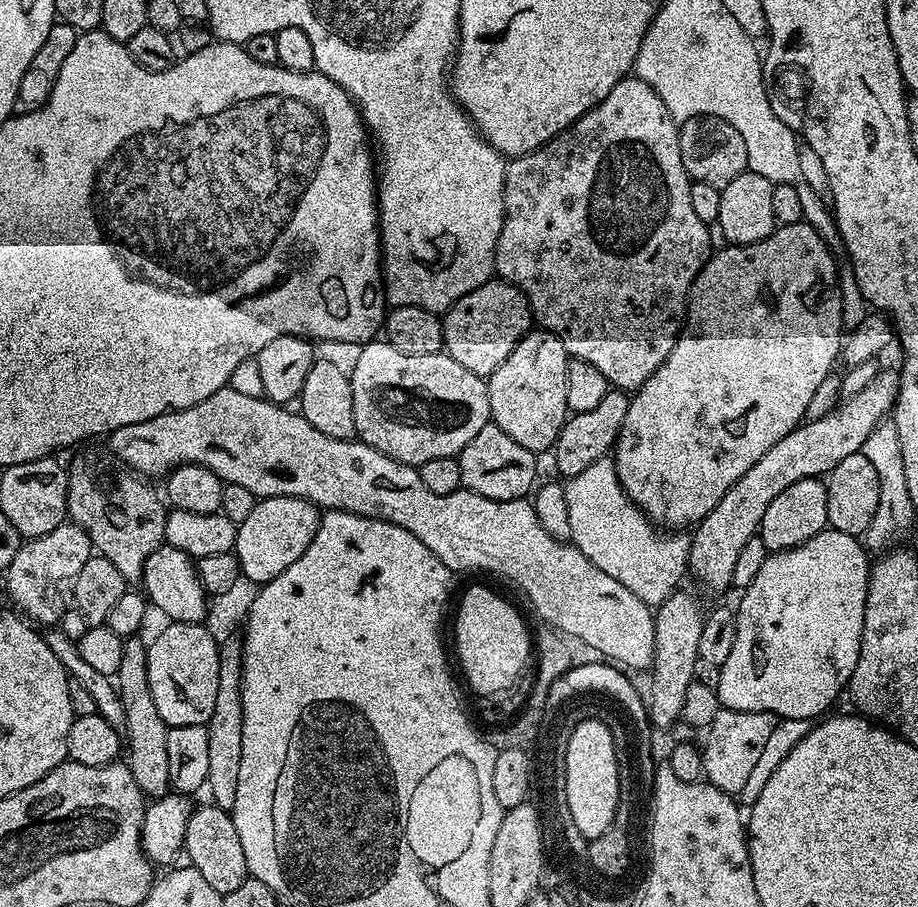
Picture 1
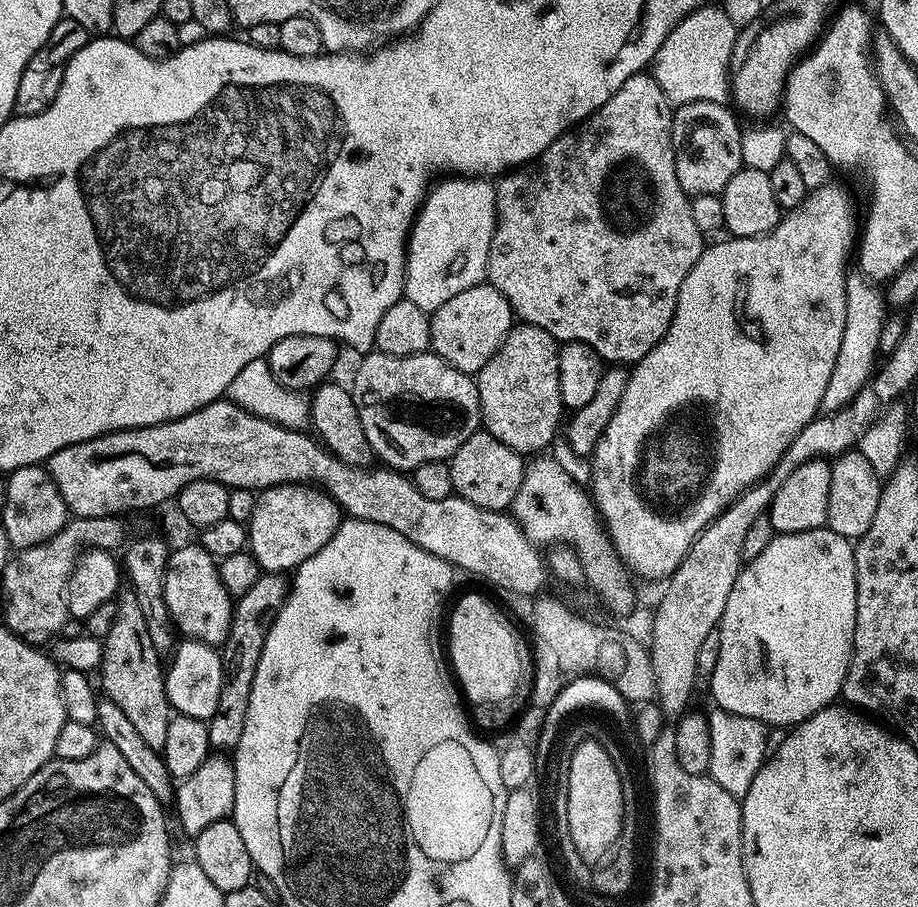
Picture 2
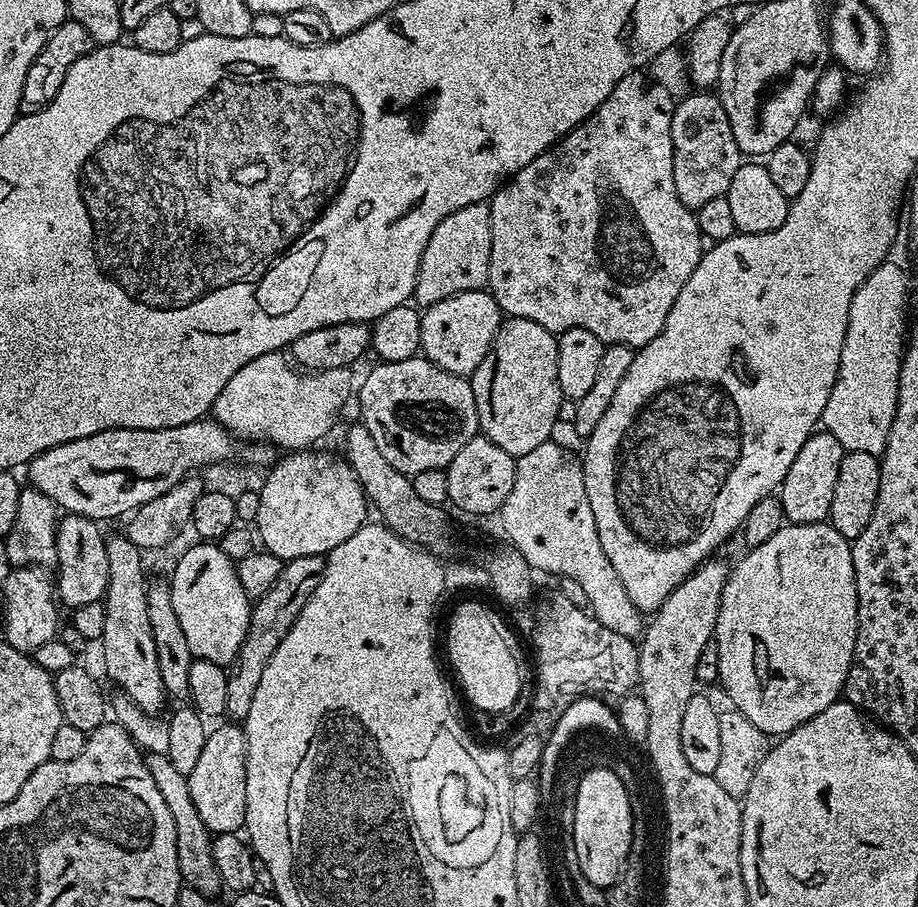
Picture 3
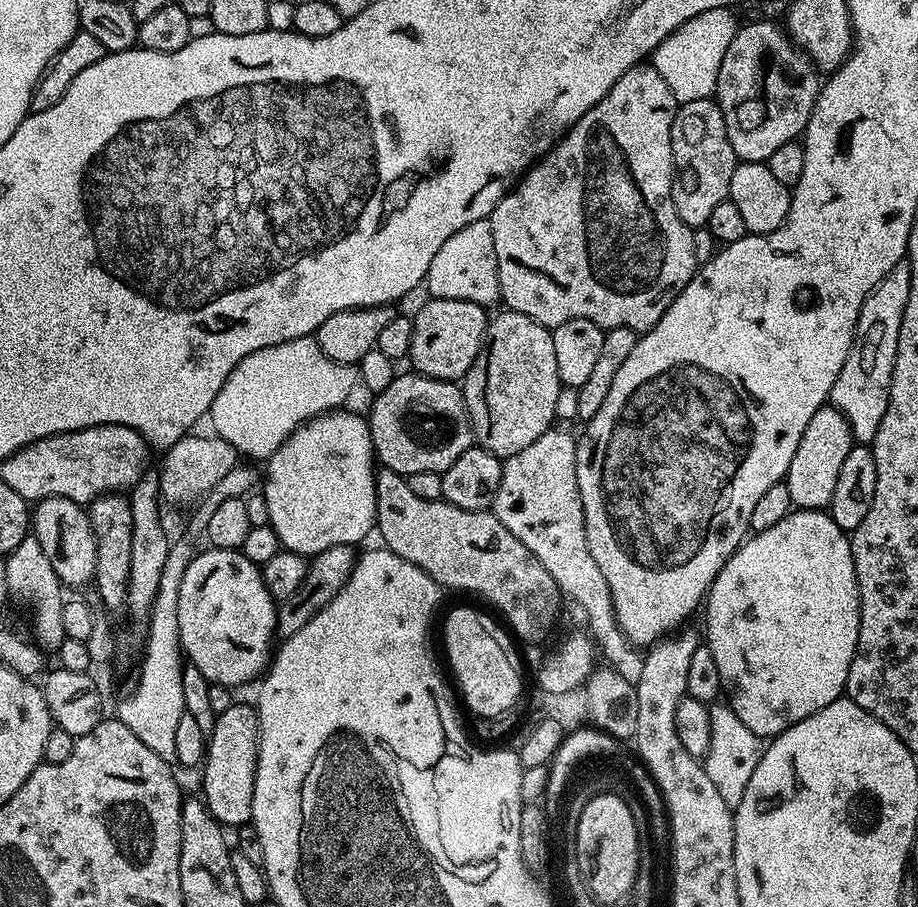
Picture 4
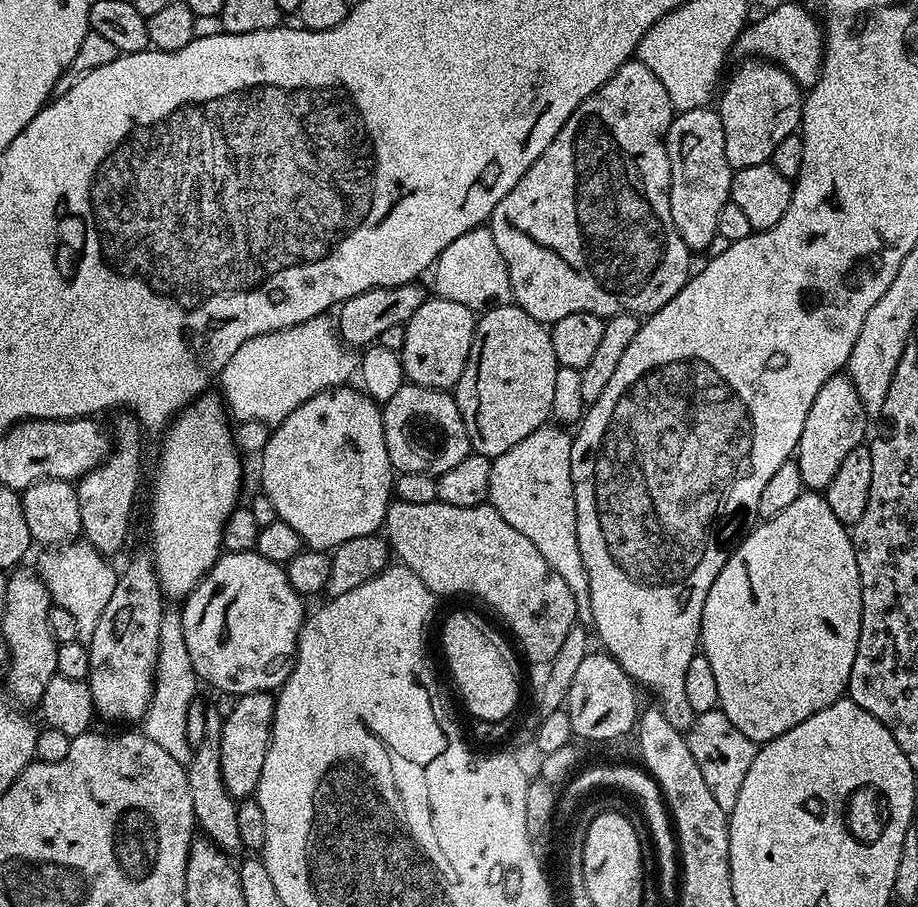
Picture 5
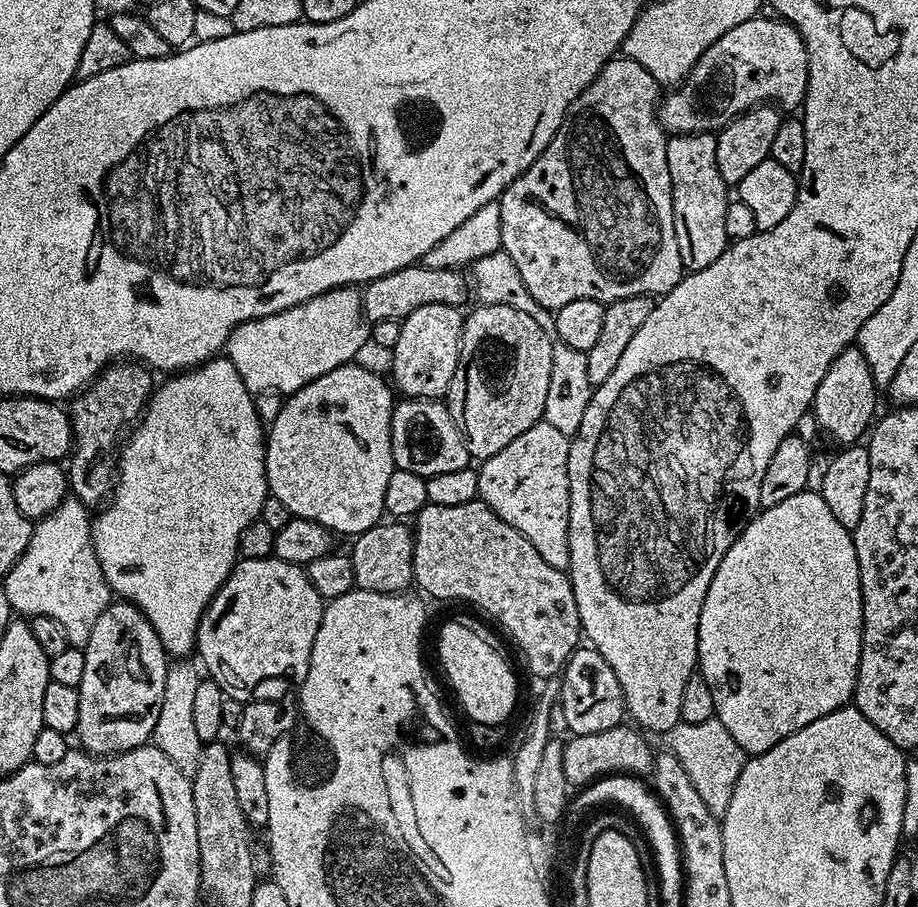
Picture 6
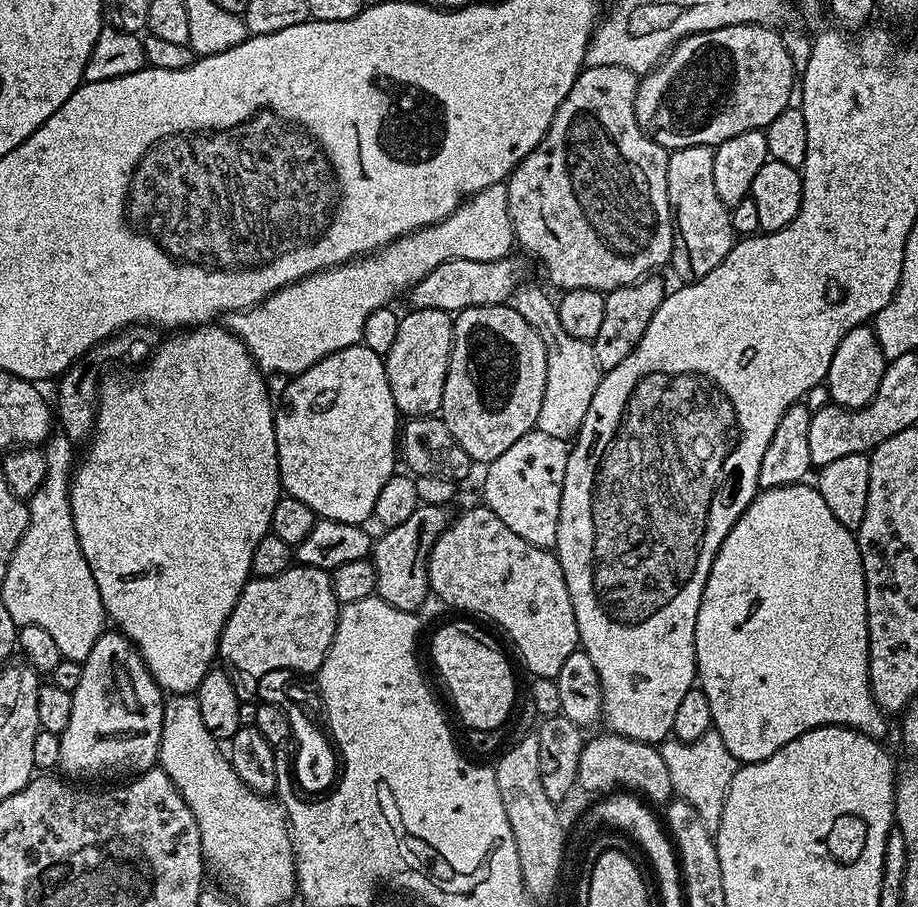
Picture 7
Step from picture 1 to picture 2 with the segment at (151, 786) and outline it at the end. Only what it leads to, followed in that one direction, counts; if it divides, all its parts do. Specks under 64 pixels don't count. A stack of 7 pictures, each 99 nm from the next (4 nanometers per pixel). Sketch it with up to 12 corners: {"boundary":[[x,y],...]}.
{"boundary":[[136,600],[103,636],[103,695],[146,746],[162,750],[174,713],[162,654]]}

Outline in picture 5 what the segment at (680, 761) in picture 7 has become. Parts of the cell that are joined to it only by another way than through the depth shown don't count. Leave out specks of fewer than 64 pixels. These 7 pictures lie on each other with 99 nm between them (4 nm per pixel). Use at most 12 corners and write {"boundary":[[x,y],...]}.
{"boundary":[[719,707],[686,733],[722,810],[732,813],[757,745]]}

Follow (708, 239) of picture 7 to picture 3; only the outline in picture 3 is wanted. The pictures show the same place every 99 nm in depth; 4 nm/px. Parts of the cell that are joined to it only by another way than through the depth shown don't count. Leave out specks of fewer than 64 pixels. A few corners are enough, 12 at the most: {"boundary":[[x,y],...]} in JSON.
{"boundary":[[719,95],[672,110],[674,190],[693,210],[742,163]]}

